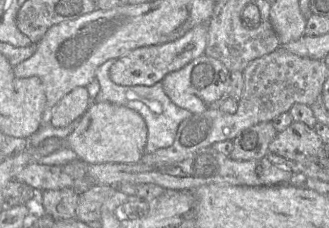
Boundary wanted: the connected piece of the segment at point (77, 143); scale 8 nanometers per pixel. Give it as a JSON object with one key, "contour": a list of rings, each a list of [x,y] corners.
{"contour":[[[92,100],[74,131],[65,139],[51,137],[42,141],[34,149],[34,161],[67,147],[73,150],[81,161],[88,164],[134,164],[145,155],[146,142],[147,126],[139,113],[125,106]]]}

